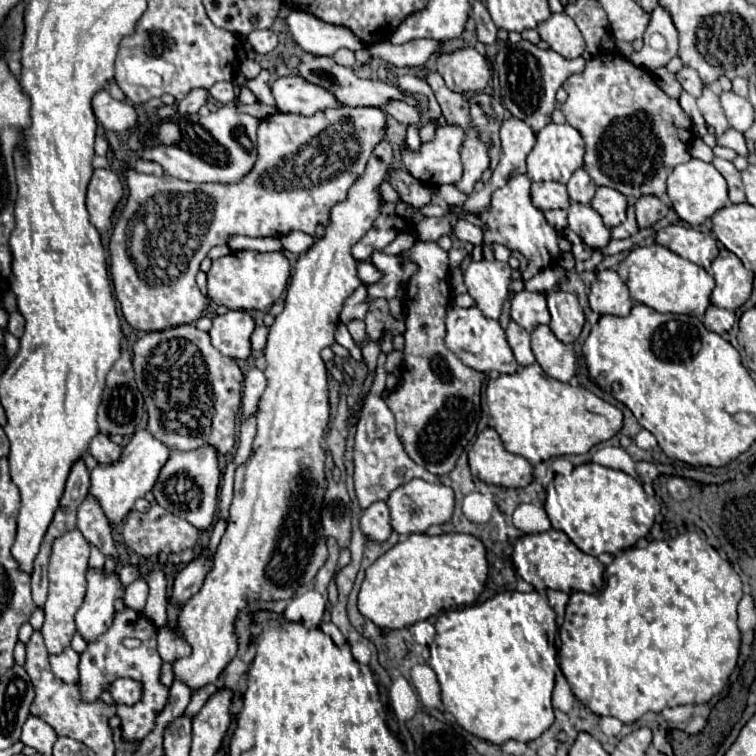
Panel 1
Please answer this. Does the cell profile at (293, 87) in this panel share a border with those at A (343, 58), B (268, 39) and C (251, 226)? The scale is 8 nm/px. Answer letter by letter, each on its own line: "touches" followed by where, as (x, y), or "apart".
A: apart
B: apart
C: touches (307, 116)

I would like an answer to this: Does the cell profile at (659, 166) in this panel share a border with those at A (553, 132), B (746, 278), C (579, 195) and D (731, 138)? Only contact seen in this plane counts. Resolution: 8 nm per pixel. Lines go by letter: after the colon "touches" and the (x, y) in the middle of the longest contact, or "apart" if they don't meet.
A: touches (582, 139)
B: apart
C: touches (590, 177)
D: apart

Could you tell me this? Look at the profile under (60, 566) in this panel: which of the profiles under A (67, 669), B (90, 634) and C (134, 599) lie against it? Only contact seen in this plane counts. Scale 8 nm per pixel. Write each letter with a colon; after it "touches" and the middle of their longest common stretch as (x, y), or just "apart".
A: touches (60, 652)
B: touches (82, 601)
C: apart

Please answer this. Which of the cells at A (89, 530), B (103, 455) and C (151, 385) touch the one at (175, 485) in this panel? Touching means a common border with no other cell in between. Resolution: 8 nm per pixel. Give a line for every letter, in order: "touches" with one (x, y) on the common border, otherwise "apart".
A: apart
B: apart
C: touches (196, 448)

